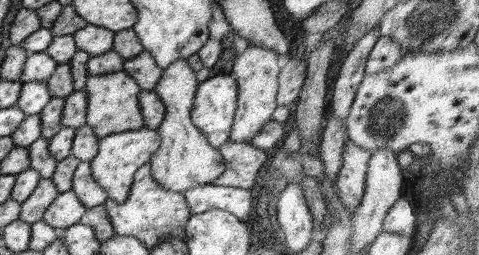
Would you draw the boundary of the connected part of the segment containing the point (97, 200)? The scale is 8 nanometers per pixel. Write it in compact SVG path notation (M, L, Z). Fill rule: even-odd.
M81 161L74 171L72 190L80 199L80 202L92 208L100 206L106 202L108 193L94 180L91 175L91 166L89 162Z

